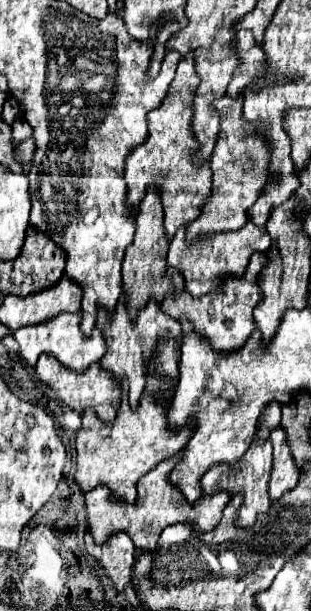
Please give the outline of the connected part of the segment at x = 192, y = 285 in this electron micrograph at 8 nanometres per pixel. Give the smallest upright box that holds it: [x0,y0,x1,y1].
[168,222,272,298]

